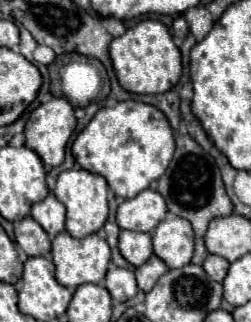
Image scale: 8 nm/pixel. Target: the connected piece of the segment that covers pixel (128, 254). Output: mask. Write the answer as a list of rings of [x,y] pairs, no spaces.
[[[120,231],[118,249],[122,257],[134,267],[140,267],[142,263],[146,263],[154,253],[150,233],[136,233],[136,231]]]

